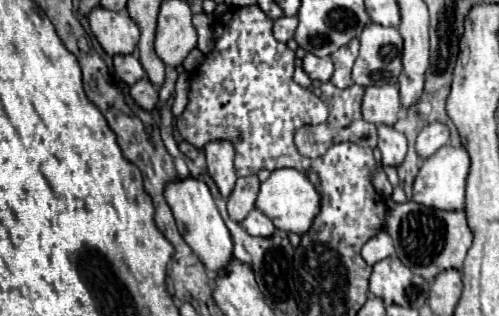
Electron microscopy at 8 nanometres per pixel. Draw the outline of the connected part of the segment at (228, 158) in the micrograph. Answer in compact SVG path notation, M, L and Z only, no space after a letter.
M212 140L204 146L206 162L208 162L208 174L220 188L220 194L224 198L230 196L234 184L236 184L236 170L234 170L234 146L230 140Z

